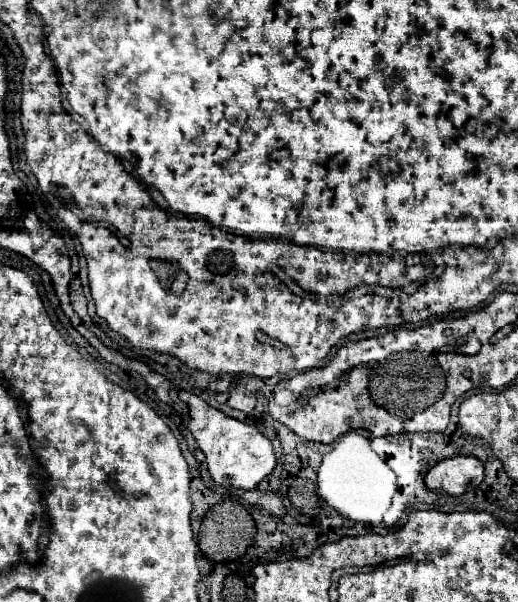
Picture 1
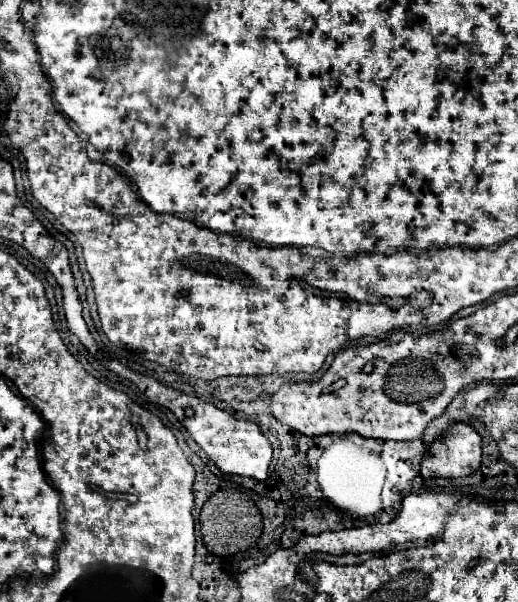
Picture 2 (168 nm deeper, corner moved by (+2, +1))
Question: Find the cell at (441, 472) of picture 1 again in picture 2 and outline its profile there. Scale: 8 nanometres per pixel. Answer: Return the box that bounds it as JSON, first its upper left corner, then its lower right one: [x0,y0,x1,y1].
[422,422,482,478]

